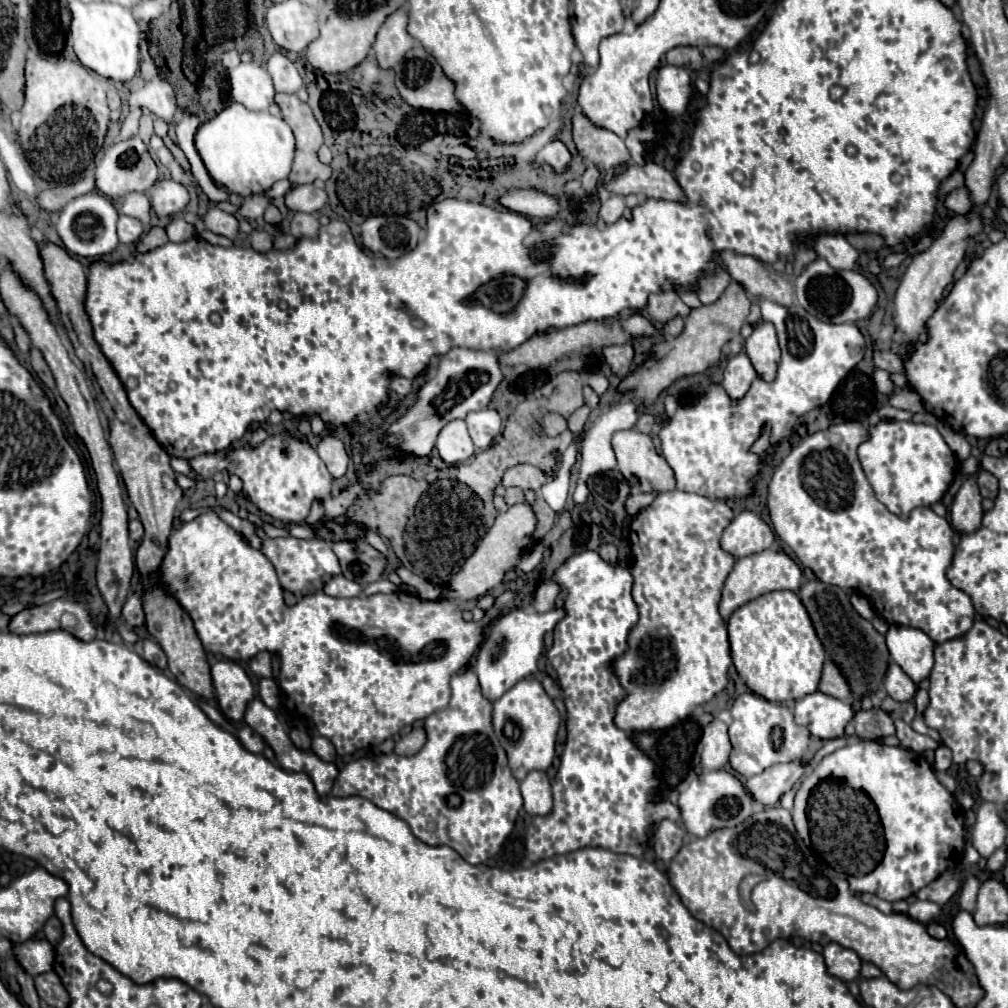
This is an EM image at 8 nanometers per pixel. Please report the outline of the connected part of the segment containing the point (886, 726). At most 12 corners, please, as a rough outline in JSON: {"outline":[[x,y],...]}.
{"outline":[[880,708],[854,714],[856,736],[880,740],[894,734],[890,714]]}

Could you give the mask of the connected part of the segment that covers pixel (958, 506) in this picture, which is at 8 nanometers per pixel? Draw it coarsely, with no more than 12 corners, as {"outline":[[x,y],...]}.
{"outline":[[968,478],[954,498],[952,526],[970,534],[982,522],[982,496]]}

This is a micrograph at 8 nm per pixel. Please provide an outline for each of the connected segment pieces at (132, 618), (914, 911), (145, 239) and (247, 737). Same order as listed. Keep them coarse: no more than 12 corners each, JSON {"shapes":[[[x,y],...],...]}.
{"shapes":[[[140,592],[128,596],[122,606],[126,626],[144,624]],[[916,900],[908,916],[928,924],[940,912],[934,902]],[[160,226],[138,240],[136,252],[148,252],[168,242]],[[240,726],[238,740],[248,752],[260,754],[264,740],[250,726]]]}

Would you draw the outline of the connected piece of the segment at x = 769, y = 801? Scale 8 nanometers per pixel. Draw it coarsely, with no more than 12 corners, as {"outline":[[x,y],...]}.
{"outline":[[802,762],[776,764],[746,782],[758,804],[776,806],[806,774]]}

